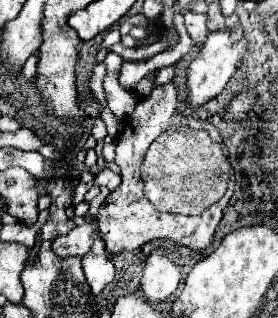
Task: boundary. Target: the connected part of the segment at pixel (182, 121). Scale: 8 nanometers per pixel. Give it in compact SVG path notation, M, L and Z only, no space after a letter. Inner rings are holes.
M167 83L163 87L155 87L149 97L139 99L135 111L123 121L123 131L119 131L117 155L115 155L115 163L121 167L123 183L113 193L107 195L105 203L97 211L97 229L103 235L109 253L133 251L155 239L171 239L177 245L191 249L207 249L213 241L217 223L209 221L207 213L215 203L223 201L225 193L229 191L232 167L223 151L223 141L219 137L219 131L207 121L195 121L191 117L181 115L177 105L179 105L177 89L173 87L173 83ZM153 129L165 129L165 131L157 139L153 139L147 149L137 149L133 143L133 131L153 131Z

